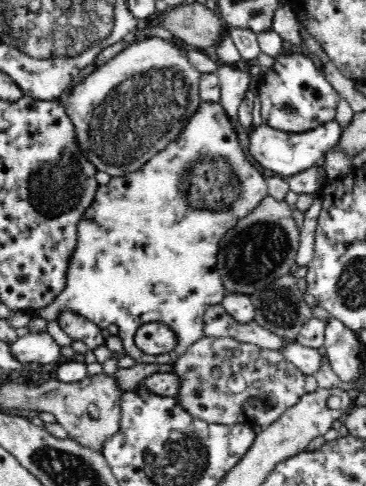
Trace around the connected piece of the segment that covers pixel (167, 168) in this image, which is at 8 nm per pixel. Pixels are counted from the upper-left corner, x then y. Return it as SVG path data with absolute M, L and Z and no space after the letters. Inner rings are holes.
M201 102L183 132L161 152L139 170L111 177L108 184L99 186L95 200L79 220L75 252L67 266L67 284L63 292L32 315L57 321L61 312L70 310L102 329L115 324L127 356L137 363L172 364L189 346L205 337L207 307L221 303L227 294L216 269L219 240L268 195L266 178L247 158L225 108L218 102ZM147 322L164 322L175 332L177 345L173 350L151 355L135 345L135 332Z

